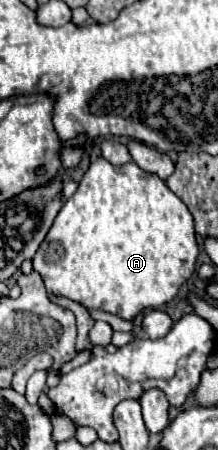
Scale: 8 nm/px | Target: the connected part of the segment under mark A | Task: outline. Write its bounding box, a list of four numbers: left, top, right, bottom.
[33,157,197,319]

